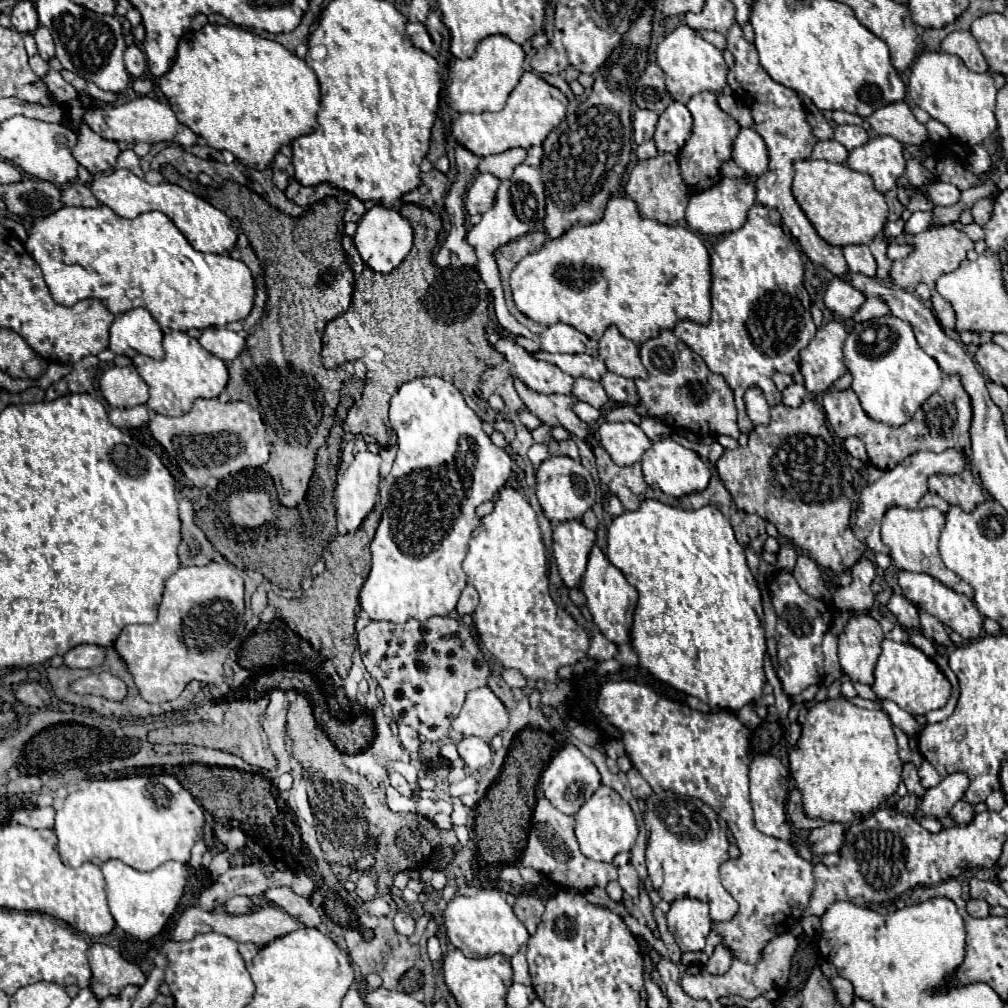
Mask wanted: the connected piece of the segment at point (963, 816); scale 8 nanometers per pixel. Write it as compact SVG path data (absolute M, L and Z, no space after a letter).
M959 800L959 802L953 806L953 810L951 810L949 816L953 818L955 824L965 826L965 824L969 824L969 822L973 820L975 812L973 812L973 806L971 806L967 800Z

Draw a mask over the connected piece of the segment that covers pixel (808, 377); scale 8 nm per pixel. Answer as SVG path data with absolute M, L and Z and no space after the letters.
M831 320L823 324L815 338L801 350L801 374L803 384L809 392L821 394L833 386L837 378L847 372L843 364L843 342L847 338L847 330L843 322Z

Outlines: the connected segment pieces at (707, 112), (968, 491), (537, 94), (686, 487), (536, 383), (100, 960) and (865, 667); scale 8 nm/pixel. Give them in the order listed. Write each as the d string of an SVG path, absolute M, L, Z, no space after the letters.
M701 92L701 94L693 96L687 102L687 108L693 116L693 134L685 142L683 150L679 152L679 164L681 164L681 176L683 176L685 184L689 186L689 190L693 194L697 194L697 192L713 186L721 178L719 166L731 158L731 146L733 146L741 126L733 116L729 116L727 112L721 110L715 92Z
M969 468L963 470L961 474L953 474L953 476L949 476L949 474L931 476L929 492L939 494L949 504L961 506L965 512L971 512L977 504L981 504L981 500L985 500L983 488L975 482Z
M525 72L511 92L505 108L501 112L481 112L481 114L459 114L453 122L451 134L455 142L475 156L493 156L511 148L531 148L541 144L547 134L565 118L567 98L555 88L543 82L537 74Z
M665 438L659 442L653 442L653 446L643 454L643 474L645 474L645 482L653 488L663 490L669 496L685 496L685 494L693 494L693 492L701 492L707 488L711 472L707 468L707 464L699 458L697 452L681 446L679 442Z
M505 336L499 338L495 348L505 354L517 378L521 378L529 388L543 394L571 394L573 376L565 374L555 364L537 360L535 356L531 356L519 344L515 344L511 338Z
M93 944L87 952L87 958L93 972L91 990L99 1000L119 994L129 984L145 984L145 974L139 970L139 966L127 962L107 944Z
M847 610L851 612L847 624L845 624L845 630L839 634L839 662L841 662L841 668L843 672L851 678L851 680L859 680L863 684L873 684L873 668L875 668L875 662L877 662L877 656L881 654L881 642L883 642L883 632L881 632L881 626L875 618L871 618L869 614L855 614L853 610Z

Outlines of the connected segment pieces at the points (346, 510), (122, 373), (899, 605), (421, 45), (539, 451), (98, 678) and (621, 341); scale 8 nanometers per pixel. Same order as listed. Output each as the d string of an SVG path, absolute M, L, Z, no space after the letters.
M367 452L355 454L351 466L343 472L335 488L337 518L349 532L355 532L363 518L373 510L377 502L381 456Z
M111 366L103 370L99 378L99 388L103 398L113 408L129 408L137 404L145 404L149 398L149 388L145 380L137 374L133 366Z
M893 594L887 608L895 614L895 618L899 620L899 624L903 624L905 628L913 630L919 628L919 614L917 614L917 606L913 602L909 602L903 594Z
M407 22L407 34L409 34L411 42L413 42L419 50L423 50L423 52L431 52L431 50L433 50L433 42L431 42L431 38L429 38L429 34L427 34L427 30L425 30L423 24Z
M535 444L535 448L529 450L529 460L533 462L535 468L537 468L545 458L549 458L549 448L547 448L547 444Z
M99 672L91 674L87 678L79 678L77 682L71 684L71 690L77 694L95 694L103 696L107 700L123 700L127 694L125 682L111 672Z
M609 326L599 340L599 358L605 362L609 372L625 378L647 378L647 370L639 358L639 346L621 336L615 326Z

